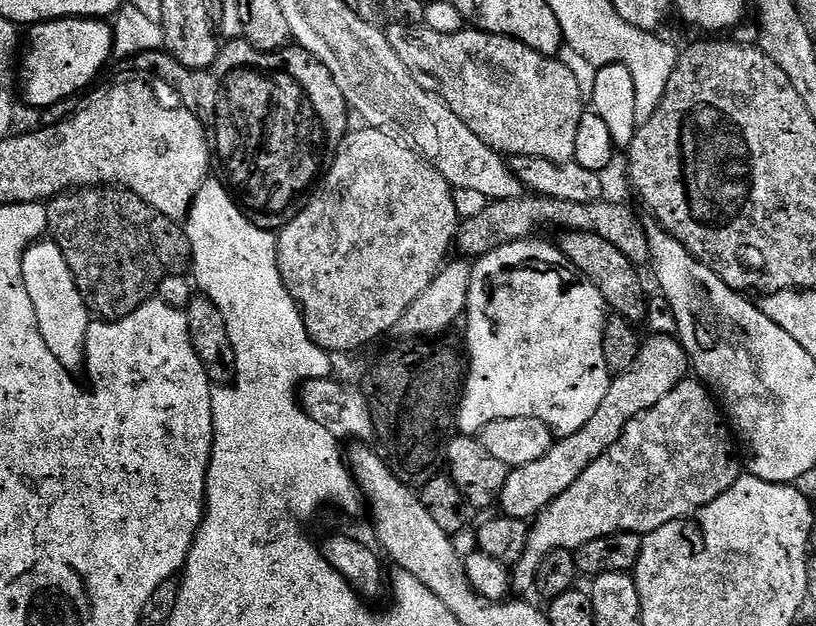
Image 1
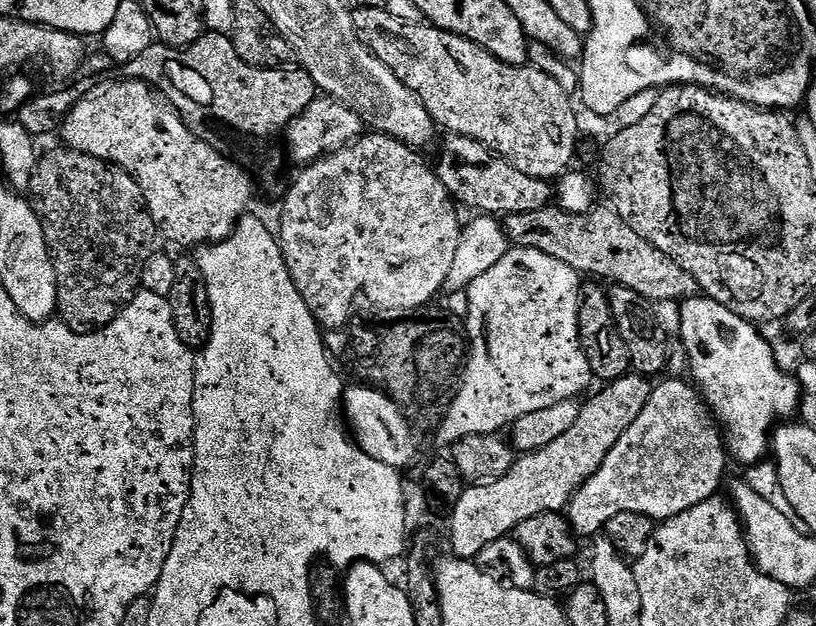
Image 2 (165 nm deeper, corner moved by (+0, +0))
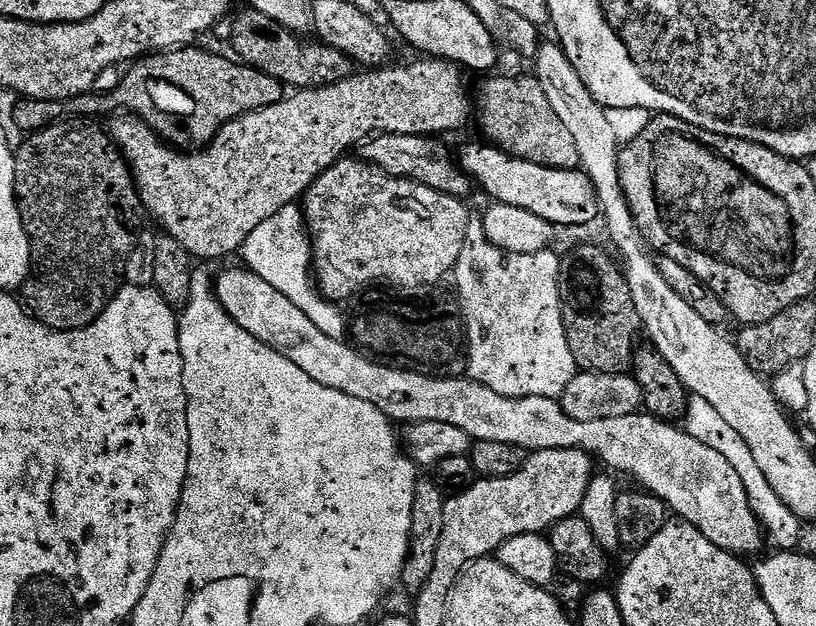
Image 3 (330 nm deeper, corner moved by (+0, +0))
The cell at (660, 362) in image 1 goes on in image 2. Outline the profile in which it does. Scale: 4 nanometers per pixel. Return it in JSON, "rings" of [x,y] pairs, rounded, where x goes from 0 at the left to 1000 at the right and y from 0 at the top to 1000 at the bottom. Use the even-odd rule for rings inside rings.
{"rings":[[[771,597],[746,607],[732,633],[722,631],[711,645],[711,660],[703,681],[694,687],[674,712],[658,722],[648,722],[636,730],[632,743],[624,746],[610,770],[581,773],[570,778],[566,796],[554,810],[554,875],[553,887],[582,896],[583,887],[600,866],[626,858],[635,834],[654,827],[654,821],[670,818],[691,818],[703,788],[728,757],[733,744],[743,738],[743,725],[752,719],[752,706],[772,687],[777,668],[787,661],[797,636],[800,615],[795,602]],[[725,633],[725,634],[724,634]],[[722,637],[722,639],[721,639]],[[721,639],[721,641],[719,641]]]}

